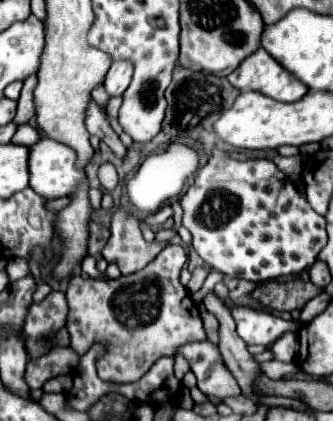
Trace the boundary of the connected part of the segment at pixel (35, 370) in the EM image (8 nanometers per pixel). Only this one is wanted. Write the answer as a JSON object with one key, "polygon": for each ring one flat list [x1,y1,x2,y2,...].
{"polygon":[[52,347,50,353,38,357,38,359,30,359,24,371,24,381,28,383,30,389,42,389,44,383,56,375,62,373,70,373,78,363,78,355,66,347]]}

